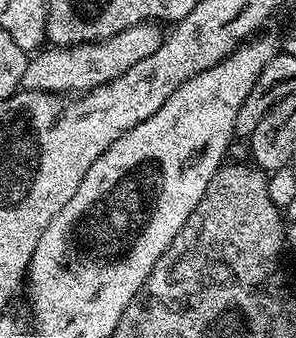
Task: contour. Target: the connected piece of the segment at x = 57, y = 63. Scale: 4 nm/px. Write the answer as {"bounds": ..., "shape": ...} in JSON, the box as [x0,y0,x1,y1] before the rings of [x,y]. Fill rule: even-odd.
{"bounds":[22,23,164,93],"shape":[[[157,23],[132,25],[124,33],[116,33],[95,43],[81,43],[75,47],[47,46],[31,54],[26,61],[22,87],[28,91],[52,91],[55,93],[81,93],[105,83],[111,83],[122,73],[128,73],[136,61],[144,61],[160,49],[164,31]],[[47,50],[47,51],[46,51]]]}

